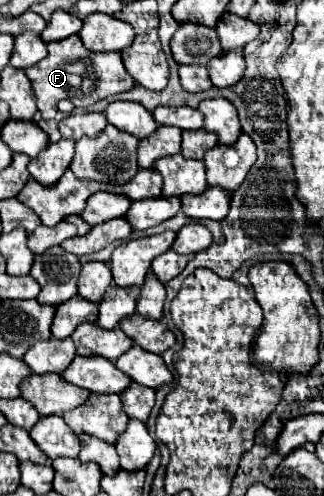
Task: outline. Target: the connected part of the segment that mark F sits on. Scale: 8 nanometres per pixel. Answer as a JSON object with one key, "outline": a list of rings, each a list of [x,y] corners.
{"outline":[[[72,35],[70,39],[62,39],[58,43],[48,43],[48,55],[34,67],[26,69],[26,75],[32,81],[42,119],[52,119],[56,115],[56,105],[60,99],[70,99],[76,107],[90,107],[100,99],[130,91],[134,87],[134,79],[126,71],[118,53],[98,55],[86,51],[78,35]]]}

